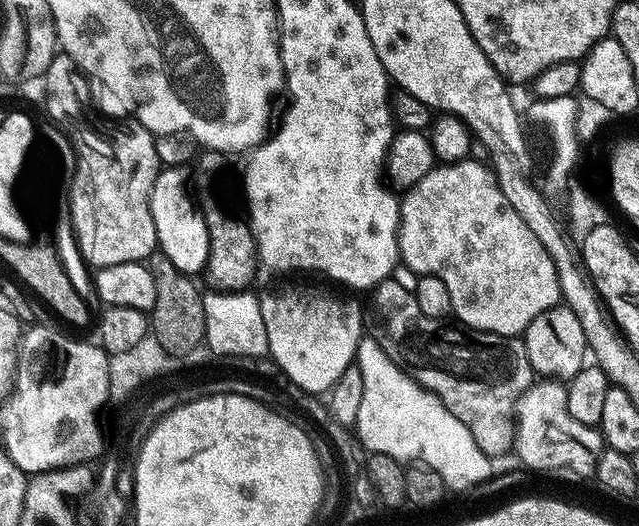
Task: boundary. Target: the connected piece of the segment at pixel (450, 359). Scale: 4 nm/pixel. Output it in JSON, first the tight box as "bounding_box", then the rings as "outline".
{"bounding_box":[367,279,535,459],"outline":[[[392,279],[388,281],[380,281],[372,291],[368,294],[369,305],[367,301],[367,329],[371,334],[375,343],[379,343],[379,347],[383,347],[383,351],[387,355],[387,359],[391,359],[391,363],[395,363],[401,369],[404,369],[409,376],[413,377],[427,391],[431,391],[443,403],[443,407],[447,407],[447,411],[451,411],[451,415],[455,415],[455,419],[459,419],[459,423],[463,423],[463,427],[467,427],[467,431],[471,431],[471,439],[475,439],[475,443],[479,443],[479,447],[491,459],[498,459],[505,452],[512,450],[515,445],[515,418],[517,415],[517,400],[523,396],[528,389],[535,384],[535,374],[531,363],[527,359],[527,347],[521,337],[504,337],[503,335],[495,335],[487,331],[479,331],[471,329],[468,325],[460,323],[452,323],[448,320],[436,321],[431,319],[431,315],[423,315],[423,311],[419,311],[419,307],[413,298],[413,290],[407,287],[399,287],[399,283],[395,283]]]}

